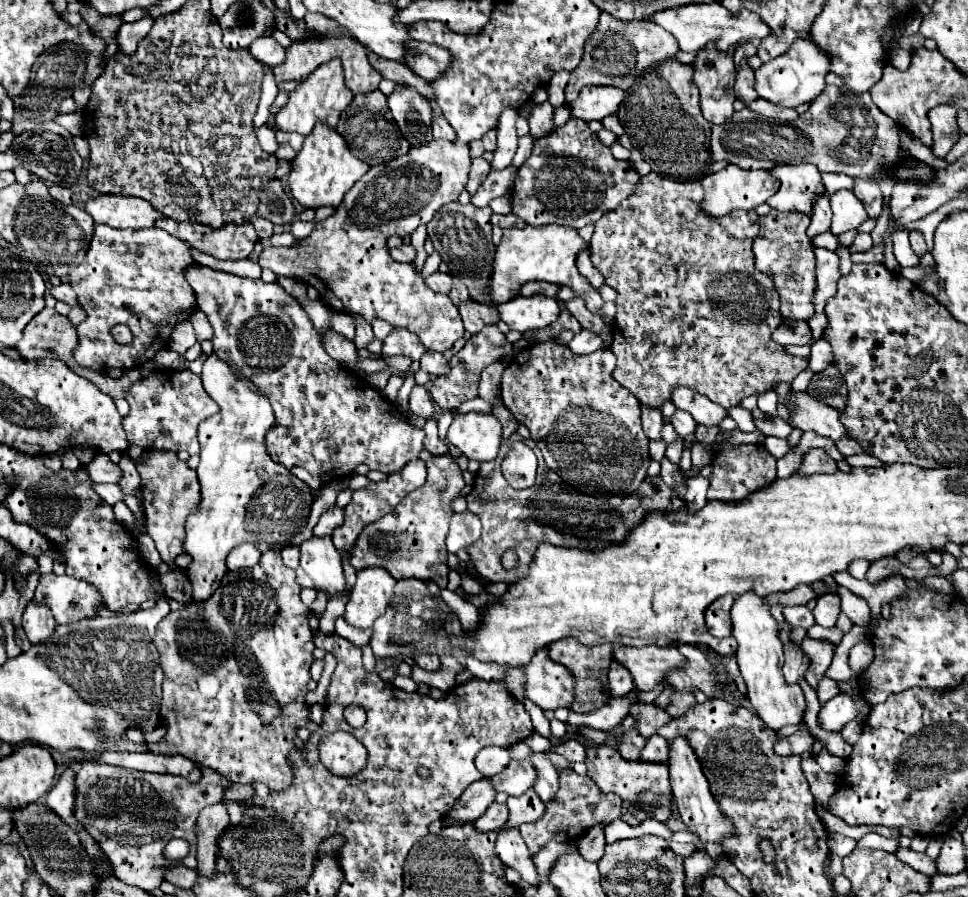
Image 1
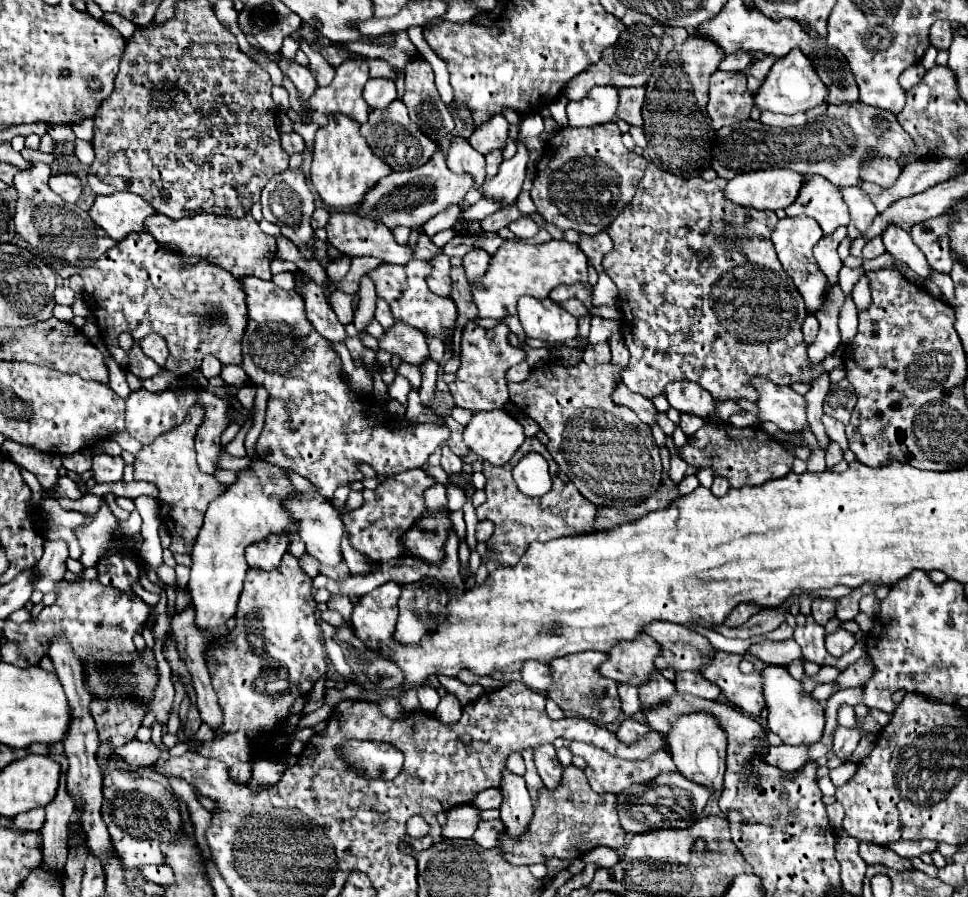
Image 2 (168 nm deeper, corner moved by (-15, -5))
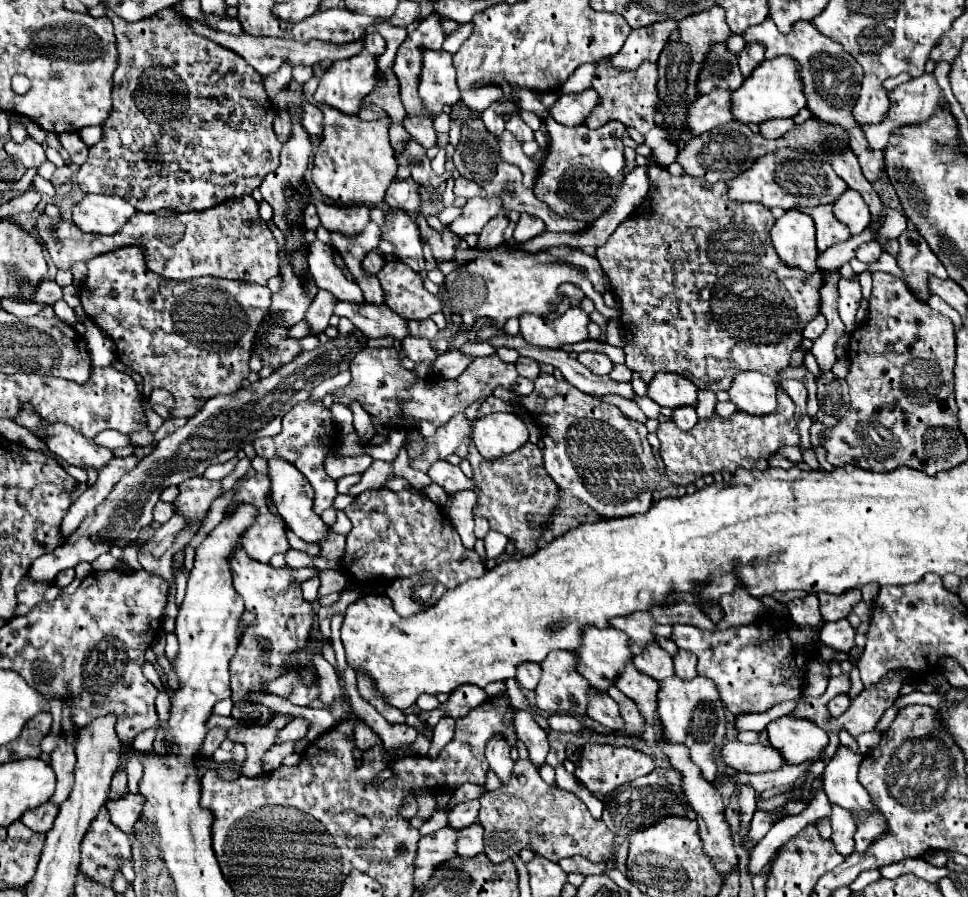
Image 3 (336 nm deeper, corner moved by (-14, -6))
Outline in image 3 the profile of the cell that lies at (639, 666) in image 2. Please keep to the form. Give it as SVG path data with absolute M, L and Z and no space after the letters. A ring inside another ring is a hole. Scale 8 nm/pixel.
M586 626L582 628L582 644L574 650L578 662L576 668L582 672L582 676L594 686L594 688L610 688L618 672L624 668L626 660L632 658L628 650L628 636L624 632L618 632L616 628L596 628Z

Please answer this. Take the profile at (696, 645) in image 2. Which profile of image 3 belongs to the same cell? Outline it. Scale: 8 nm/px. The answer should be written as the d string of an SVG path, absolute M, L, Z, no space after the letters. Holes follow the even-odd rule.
M634 612L630 616L620 616L620 618L610 618L608 620L612 628L618 628L622 632L628 634L630 638L630 652L636 656L638 652L642 652L646 648L646 644L654 642L656 636L652 634L652 626L656 626L656 622L652 620L652 616L648 612Z

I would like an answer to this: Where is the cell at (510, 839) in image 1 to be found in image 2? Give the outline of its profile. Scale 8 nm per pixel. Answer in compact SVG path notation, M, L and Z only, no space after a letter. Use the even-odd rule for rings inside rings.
M505 771L501 791L505 797L501 807L501 819L505 821L507 835L517 839L527 831L527 825L533 817L533 805L531 805L529 791L525 787L525 779Z

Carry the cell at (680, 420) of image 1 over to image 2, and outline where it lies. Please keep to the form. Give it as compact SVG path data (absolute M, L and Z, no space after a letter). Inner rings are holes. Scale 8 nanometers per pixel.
M681 413L681 423L679 423L679 427L683 429L685 435L693 435L693 433L697 433L703 425L705 425L705 421L703 421L701 417L697 417L697 415L689 415L689 413Z

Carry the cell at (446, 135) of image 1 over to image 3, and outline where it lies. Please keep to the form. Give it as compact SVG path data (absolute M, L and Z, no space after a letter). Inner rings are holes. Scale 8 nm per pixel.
M460 176L460 178L456 180L454 194L456 194L456 196L462 196L462 198L466 198L466 200L470 200L470 198L476 198L476 196L480 196L480 198L486 198L486 192L482 192L482 188L480 188L478 184L474 184L474 182L466 180L464 176Z

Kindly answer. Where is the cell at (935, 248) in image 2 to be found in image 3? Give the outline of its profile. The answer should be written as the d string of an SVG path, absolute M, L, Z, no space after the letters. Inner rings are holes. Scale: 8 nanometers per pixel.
M906 230L898 236L900 252L896 256L896 262L904 276L908 278L906 284L910 292L922 300L928 302L931 292L928 289L928 278L936 276L946 280L948 274L943 264L930 252L930 246L916 230Z

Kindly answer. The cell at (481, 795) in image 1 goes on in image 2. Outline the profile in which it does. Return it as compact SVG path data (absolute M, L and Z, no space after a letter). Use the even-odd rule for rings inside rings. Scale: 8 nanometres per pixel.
M473 805L455 807L447 813L447 825L443 827L443 839L471 839L481 821L481 811Z

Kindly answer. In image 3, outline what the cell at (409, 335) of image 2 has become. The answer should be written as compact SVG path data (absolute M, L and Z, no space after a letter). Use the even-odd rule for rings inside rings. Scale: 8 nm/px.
M338 302L334 308L336 316L348 318L364 336L378 338L378 336L392 336L402 340L408 334L408 322L402 320L396 312L392 312L386 304L354 304L354 302Z

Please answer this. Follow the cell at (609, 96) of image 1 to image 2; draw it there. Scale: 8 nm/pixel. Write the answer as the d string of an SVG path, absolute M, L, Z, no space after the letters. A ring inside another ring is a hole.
M593 87L587 99L569 101L567 117L571 127L595 127L617 119L619 89L615 87Z

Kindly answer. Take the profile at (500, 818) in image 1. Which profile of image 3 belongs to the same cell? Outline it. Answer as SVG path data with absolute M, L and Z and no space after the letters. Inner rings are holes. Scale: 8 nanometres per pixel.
M470 824L468 828L462 828L458 832L456 840L456 854L462 858L476 856L484 850L484 832L480 824Z

